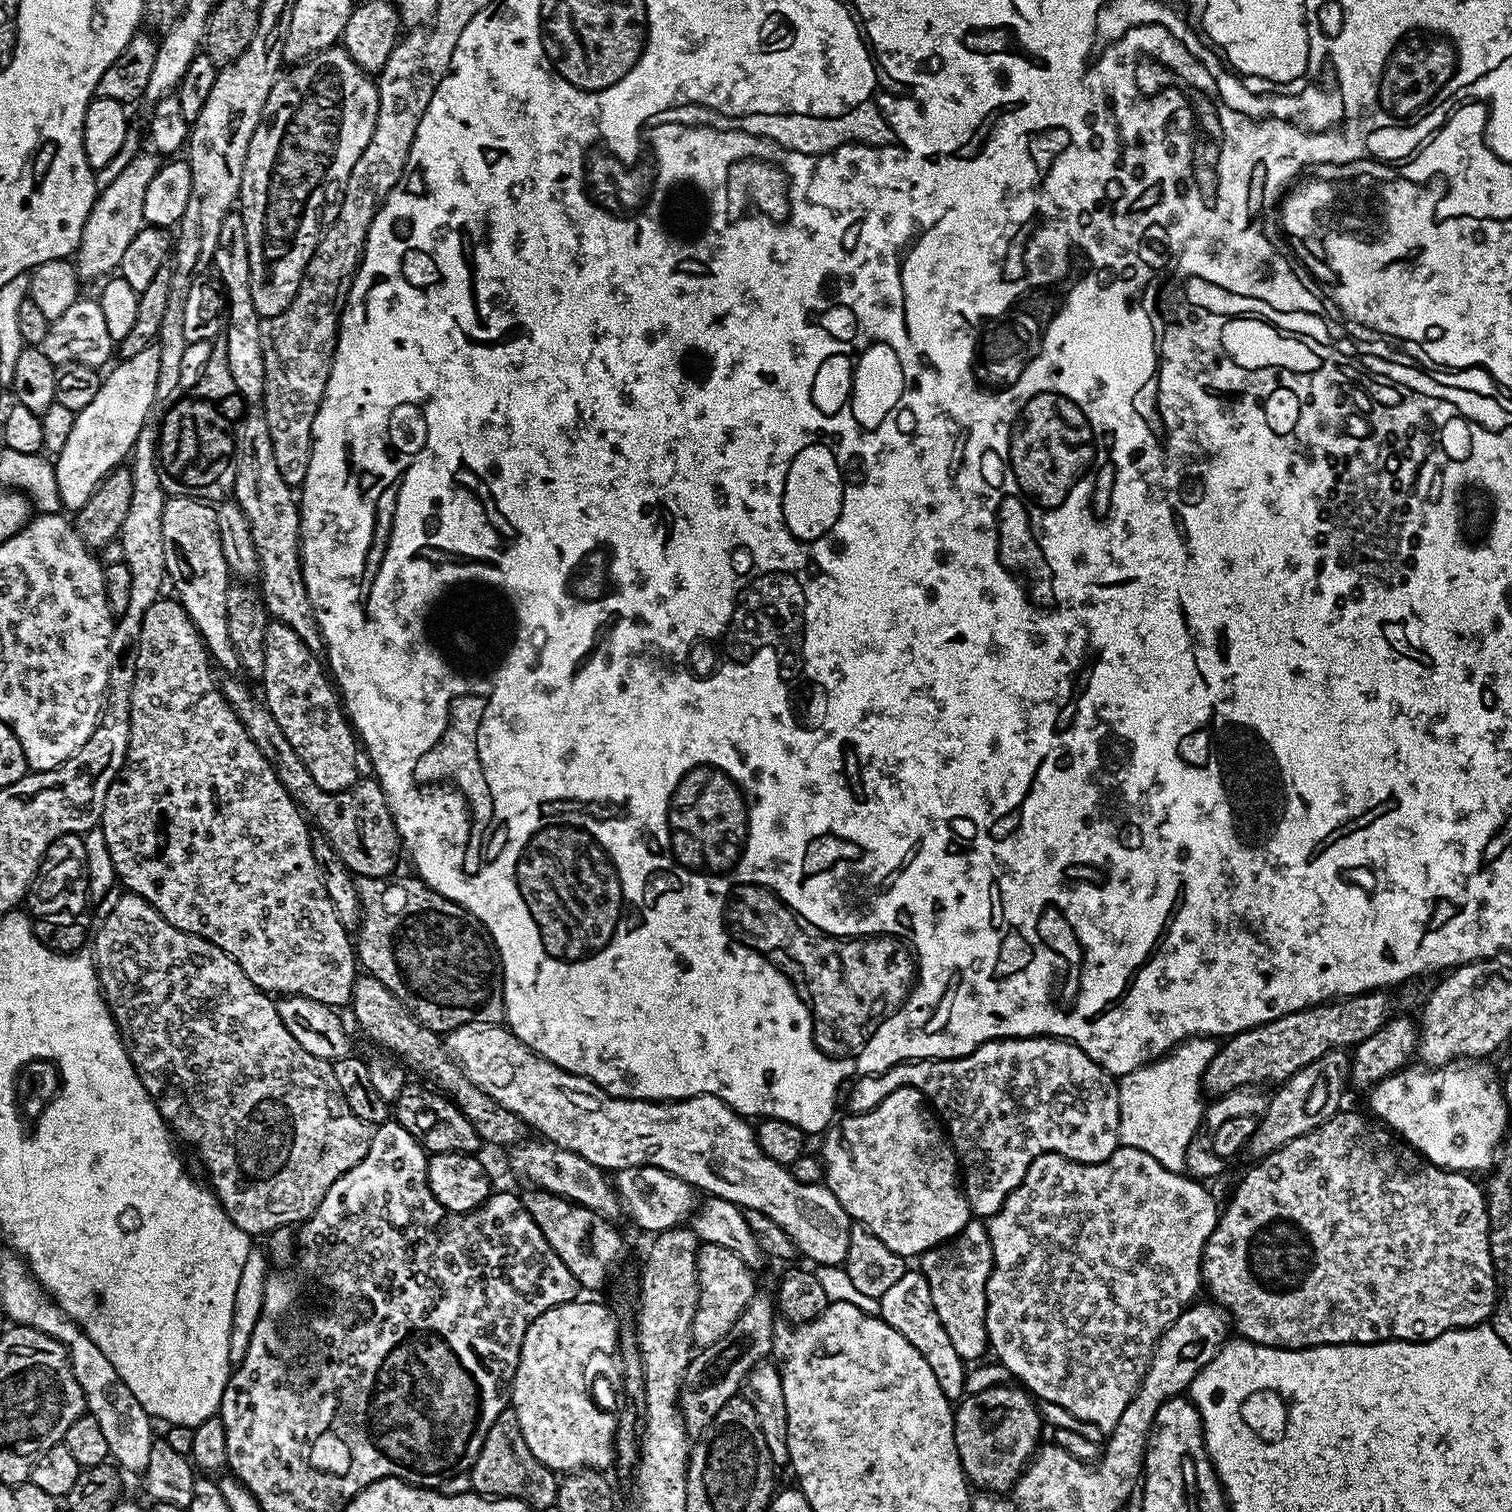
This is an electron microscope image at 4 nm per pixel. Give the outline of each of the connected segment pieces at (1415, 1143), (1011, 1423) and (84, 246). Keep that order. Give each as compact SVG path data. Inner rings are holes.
M1465 1058L1429 1068L1405 1066L1393 1076L1380 1080L1367 1093L1373 1112L1371 1115L1387 1125L1403 1143L1415 1148L1431 1164L1437 1164L1449 1172L1487 1173L1493 1167L1498 1149L1505 1139L1504 1131L1508 1128L1510 1112L1510 1105L1504 1100L1501 1077L1496 1077L1495 1070L1488 1063L1484 1058Z
M996 1384L993 1388L984 1388L981 1392L965 1395L955 1405L954 1442L958 1446L958 1458L964 1467L964 1474L977 1489L992 1494L1008 1494L1016 1487L1020 1473L1028 1466L1028 1461L1036 1455L1040 1440L1040 1412L1037 1401L1023 1387L1007 1388Z
M142 150L138 155L126 164L126 169L122 170L113 182L106 184L98 193L95 202L92 204L91 212L88 215L86 226L83 227L82 238L74 256L77 275L83 281L88 282L94 278L107 277L120 267L123 254L130 246L130 242L137 237L141 229L145 227L144 219L144 199L146 191L150 185L150 180L155 178L156 173L162 165L161 159L151 151Z

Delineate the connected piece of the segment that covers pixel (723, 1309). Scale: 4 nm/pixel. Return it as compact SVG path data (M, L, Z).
M704 1244L699 1254L698 1262L698 1302L696 1313L692 1323L692 1343L700 1348L709 1348L734 1322L738 1322L740 1315L748 1309L752 1301L754 1289L752 1289L753 1269L746 1267L742 1258L734 1254L734 1250L726 1250L726 1246L717 1244Z

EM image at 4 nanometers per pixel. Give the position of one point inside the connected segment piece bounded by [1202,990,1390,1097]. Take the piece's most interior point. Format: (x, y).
(1271, 1053)

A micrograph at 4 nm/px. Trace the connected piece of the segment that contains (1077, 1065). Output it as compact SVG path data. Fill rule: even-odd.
M1026 1036L1023 1038L1009 1038L1006 1040L991 1040L978 1046L969 1056L955 1056L952 1060L909 1060L903 1064L895 1064L885 1072L871 1072L869 1076L858 1076L851 1081L852 1089L848 1092L849 1113L869 1112L878 1106L894 1090L899 1088L916 1088L930 1105L933 1113L938 1117L941 1125L946 1129L946 1135L956 1152L959 1171L962 1173L962 1187L964 1197L968 1199L968 1210L973 1217L987 1218L992 1216L1006 1202L1011 1194L1026 1178L1026 1170L1043 1152L1057 1152L1071 1160L1083 1164L1101 1164L1114 1154L1120 1144L1120 1103L1118 1102L1118 1084L1105 1068L1095 1064L1077 1044L1071 1040L1057 1040L1051 1036Z

